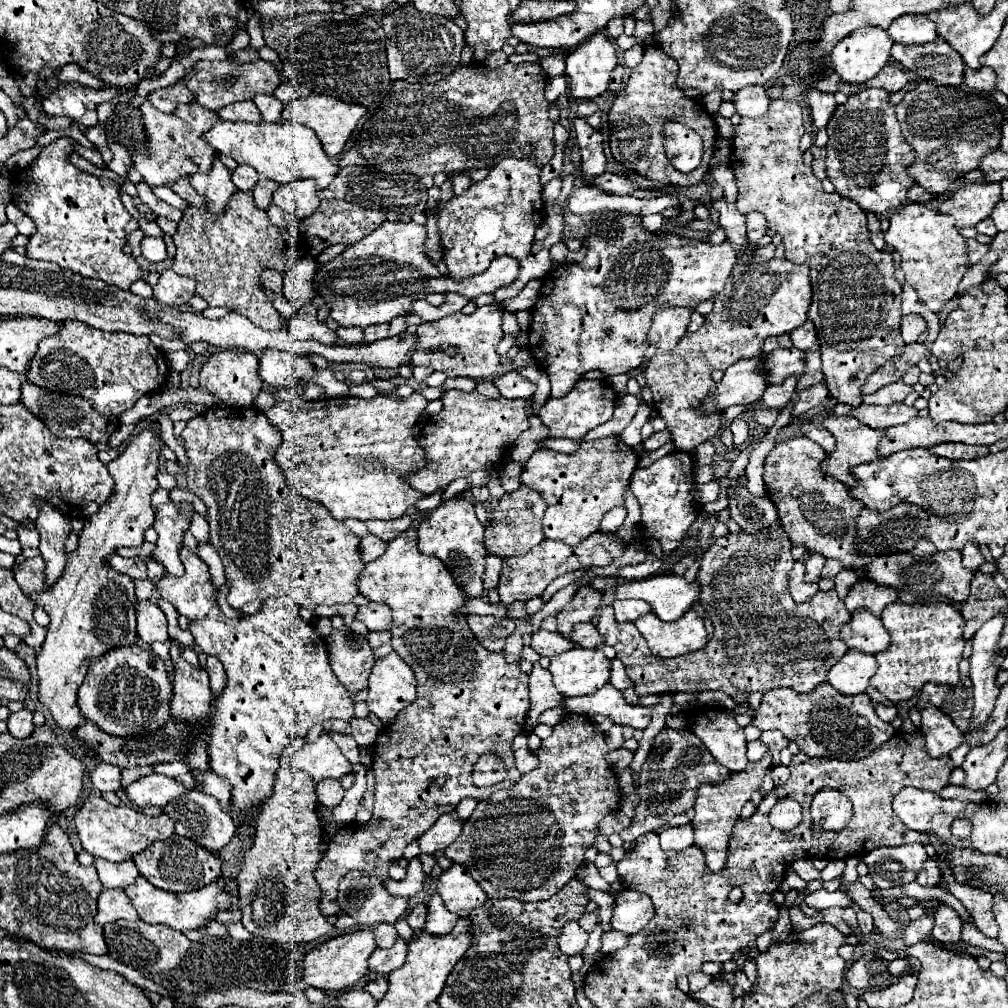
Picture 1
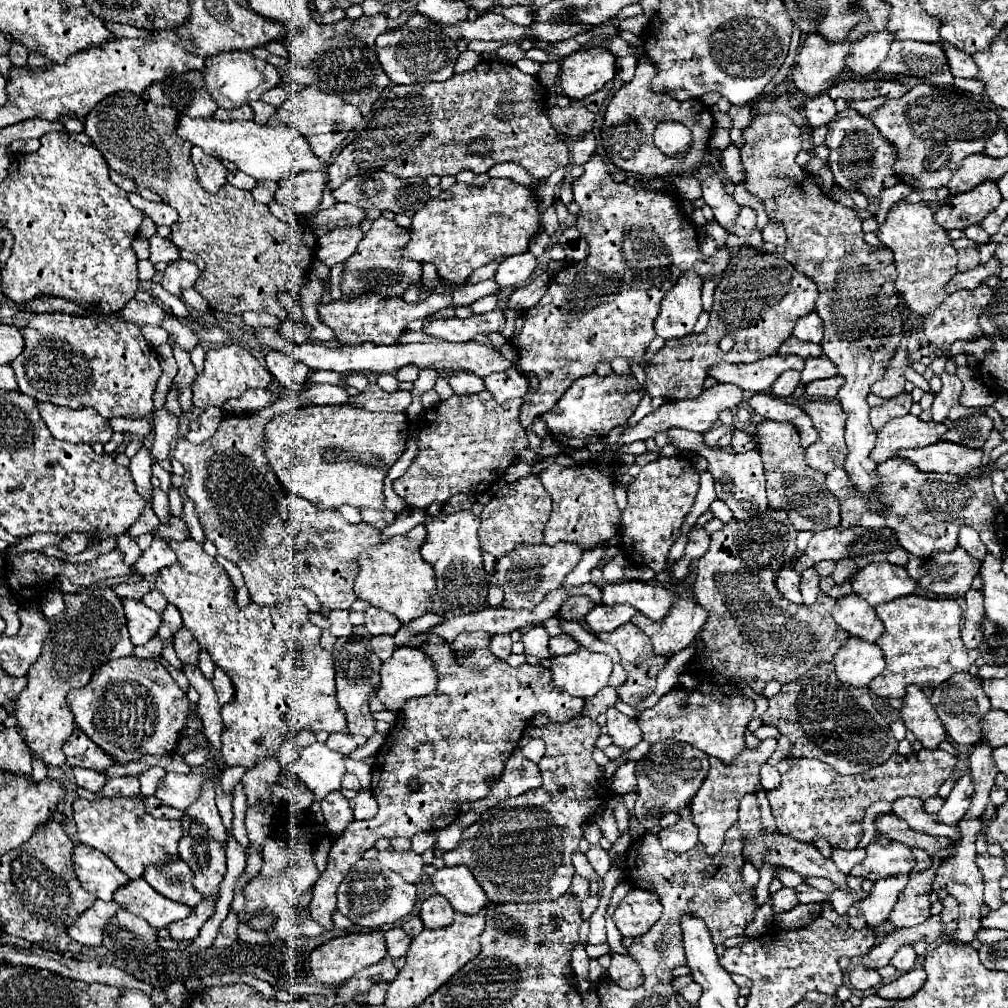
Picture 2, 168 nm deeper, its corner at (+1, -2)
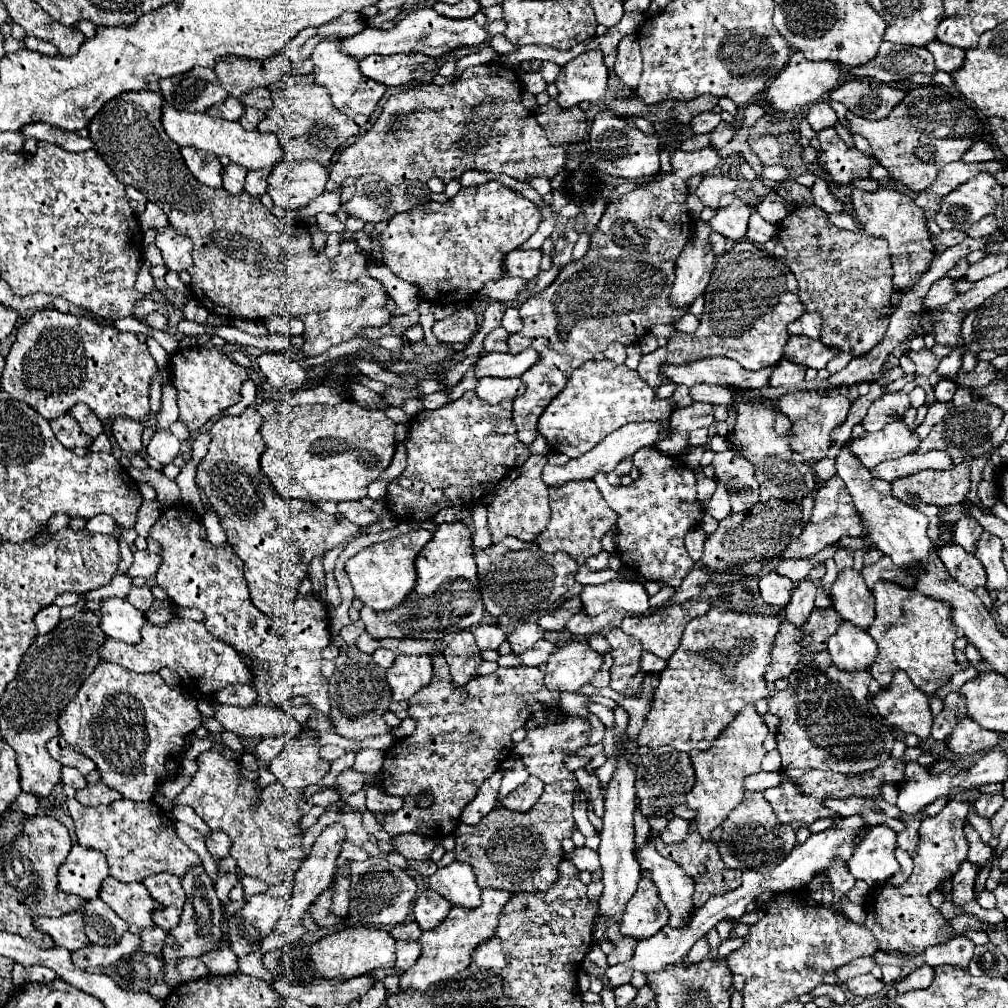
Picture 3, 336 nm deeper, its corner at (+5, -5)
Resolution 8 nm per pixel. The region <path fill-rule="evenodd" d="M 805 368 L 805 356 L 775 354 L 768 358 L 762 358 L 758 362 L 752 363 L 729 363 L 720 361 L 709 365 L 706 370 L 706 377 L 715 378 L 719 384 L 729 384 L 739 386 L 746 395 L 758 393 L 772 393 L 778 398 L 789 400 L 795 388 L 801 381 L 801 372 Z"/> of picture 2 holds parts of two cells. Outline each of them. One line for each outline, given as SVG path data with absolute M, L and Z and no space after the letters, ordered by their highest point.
M782 353L775 354L768 358L762 358L758 362L752 363L729 363L720 361L716 364L709 365L706 370L706 377L715 378L719 384L729 384L739 386L740 390L744 390L746 395L758 393L768 393L773 382L783 374L786 370L798 370L802 372L805 368L805 356L784 355Z
M786 370L773 382L769 392L778 396L778 398L789 400L792 398L793 391L798 387L800 381L801 372L798 372L798 370Z

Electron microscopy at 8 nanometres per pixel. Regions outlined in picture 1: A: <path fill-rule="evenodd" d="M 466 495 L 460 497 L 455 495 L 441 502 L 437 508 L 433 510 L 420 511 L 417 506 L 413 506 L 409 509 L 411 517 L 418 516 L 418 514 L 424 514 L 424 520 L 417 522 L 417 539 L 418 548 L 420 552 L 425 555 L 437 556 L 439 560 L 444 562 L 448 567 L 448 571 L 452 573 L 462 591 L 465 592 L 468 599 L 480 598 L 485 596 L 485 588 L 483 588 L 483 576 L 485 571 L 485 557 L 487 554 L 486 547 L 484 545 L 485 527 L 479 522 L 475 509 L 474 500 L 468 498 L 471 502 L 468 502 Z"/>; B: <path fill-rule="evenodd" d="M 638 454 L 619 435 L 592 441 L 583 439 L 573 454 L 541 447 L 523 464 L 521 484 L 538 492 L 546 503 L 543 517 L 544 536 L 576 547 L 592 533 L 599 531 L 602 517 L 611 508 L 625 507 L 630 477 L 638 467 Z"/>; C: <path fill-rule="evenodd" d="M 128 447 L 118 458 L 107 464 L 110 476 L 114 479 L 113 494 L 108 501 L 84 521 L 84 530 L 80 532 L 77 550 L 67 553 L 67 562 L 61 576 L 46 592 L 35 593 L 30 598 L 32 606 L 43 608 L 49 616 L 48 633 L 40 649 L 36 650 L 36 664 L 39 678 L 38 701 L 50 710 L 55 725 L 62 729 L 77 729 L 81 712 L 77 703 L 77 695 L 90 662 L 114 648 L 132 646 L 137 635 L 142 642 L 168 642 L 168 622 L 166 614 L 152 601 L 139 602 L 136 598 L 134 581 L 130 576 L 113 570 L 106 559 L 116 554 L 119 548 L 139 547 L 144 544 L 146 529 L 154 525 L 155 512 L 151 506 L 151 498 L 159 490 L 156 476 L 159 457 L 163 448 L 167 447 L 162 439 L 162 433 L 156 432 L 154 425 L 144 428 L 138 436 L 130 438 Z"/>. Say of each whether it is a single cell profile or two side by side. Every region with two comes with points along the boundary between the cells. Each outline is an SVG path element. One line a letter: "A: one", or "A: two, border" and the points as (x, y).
A: one
B: one
C: two, border (137, 601), (134, 607), (137, 634)

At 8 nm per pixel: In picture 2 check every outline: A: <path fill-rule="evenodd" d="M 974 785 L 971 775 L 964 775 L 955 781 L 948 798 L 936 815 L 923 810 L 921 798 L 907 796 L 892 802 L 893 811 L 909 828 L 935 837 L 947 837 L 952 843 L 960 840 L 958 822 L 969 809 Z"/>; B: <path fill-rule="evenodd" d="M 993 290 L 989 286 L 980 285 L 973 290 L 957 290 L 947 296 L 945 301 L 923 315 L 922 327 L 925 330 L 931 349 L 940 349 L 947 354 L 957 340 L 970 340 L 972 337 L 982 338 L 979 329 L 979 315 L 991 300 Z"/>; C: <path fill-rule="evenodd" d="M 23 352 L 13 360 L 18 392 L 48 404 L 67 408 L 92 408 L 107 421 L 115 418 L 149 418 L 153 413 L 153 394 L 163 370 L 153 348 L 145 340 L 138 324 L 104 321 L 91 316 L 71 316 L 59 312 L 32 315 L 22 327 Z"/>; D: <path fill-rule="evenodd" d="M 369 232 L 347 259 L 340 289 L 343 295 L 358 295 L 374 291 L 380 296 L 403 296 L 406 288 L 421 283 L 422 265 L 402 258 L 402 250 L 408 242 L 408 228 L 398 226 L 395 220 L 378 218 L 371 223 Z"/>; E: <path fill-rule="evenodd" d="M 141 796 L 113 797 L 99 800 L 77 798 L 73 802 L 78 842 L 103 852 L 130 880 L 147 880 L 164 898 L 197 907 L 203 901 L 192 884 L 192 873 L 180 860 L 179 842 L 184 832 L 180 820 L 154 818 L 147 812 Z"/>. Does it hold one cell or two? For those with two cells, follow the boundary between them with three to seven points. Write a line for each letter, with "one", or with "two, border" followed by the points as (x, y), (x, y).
A: two, border (936, 815), (935, 819), (940, 823), (957, 826)
B: one
C: one
D: one
E: two, border (178, 858), (157, 867), (149, 865), (143, 876)

